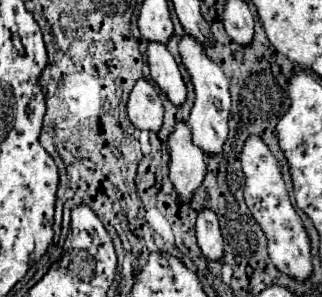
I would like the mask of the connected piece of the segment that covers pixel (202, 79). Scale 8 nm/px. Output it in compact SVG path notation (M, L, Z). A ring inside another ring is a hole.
M184 36L180 40L180 54L182 54L182 62L184 62L186 70L192 76L192 84L196 90L194 106L192 106L192 112L188 118L188 128L192 132L192 140L206 156L220 154L226 144L226 138L228 138L228 116L230 116L228 78L224 76L222 68L206 56L204 48L200 44L196 44L196 40L192 36Z

